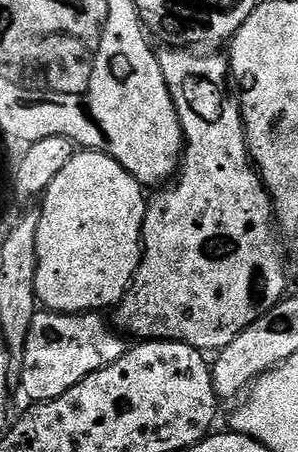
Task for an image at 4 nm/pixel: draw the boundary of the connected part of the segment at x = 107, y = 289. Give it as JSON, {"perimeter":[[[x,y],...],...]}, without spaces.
{"perimeter":[[[75,151],[72,162],[68,162],[68,166],[64,166],[64,170],[60,170],[60,174],[56,174],[56,178],[52,178],[52,182],[41,197],[38,208],[40,226],[36,226],[36,294],[38,295],[38,303],[43,309],[71,314],[94,314],[102,310],[98,308],[113,309],[125,298],[130,284],[134,281],[138,264],[142,260],[142,223],[148,203],[147,193],[142,192],[145,192],[143,185],[139,184],[136,178],[132,178],[128,174],[128,170],[124,170],[124,166],[120,166],[120,162],[116,162],[103,152]]]}

